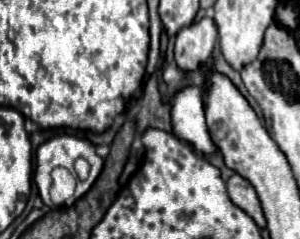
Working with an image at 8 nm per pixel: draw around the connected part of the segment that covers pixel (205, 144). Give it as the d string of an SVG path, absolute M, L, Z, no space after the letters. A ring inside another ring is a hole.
M185 87L173 99L173 133L193 145L203 155L215 151L215 145L209 137L205 125L205 109L203 109L203 87Z

